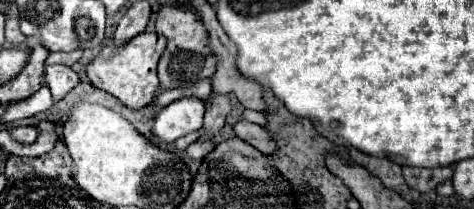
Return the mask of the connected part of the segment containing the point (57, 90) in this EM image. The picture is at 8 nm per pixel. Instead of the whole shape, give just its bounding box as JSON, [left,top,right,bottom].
[45,64,79,100]

